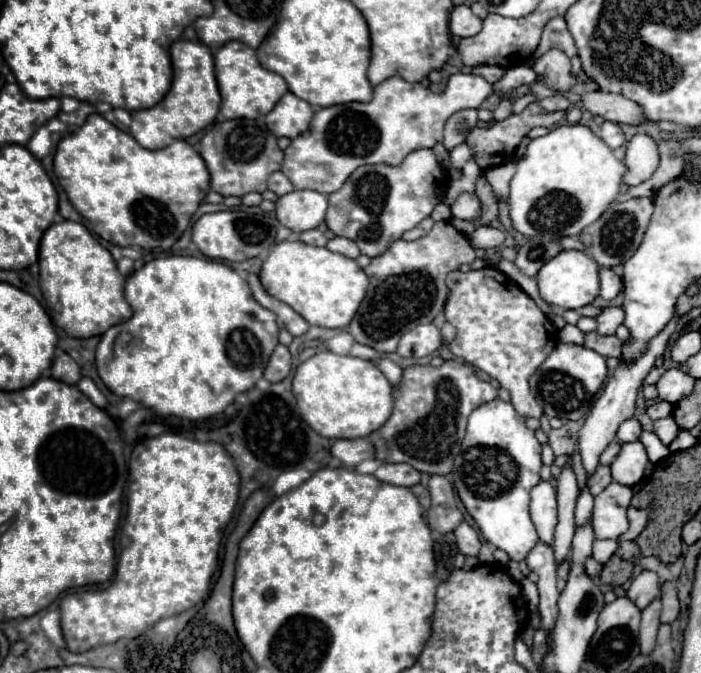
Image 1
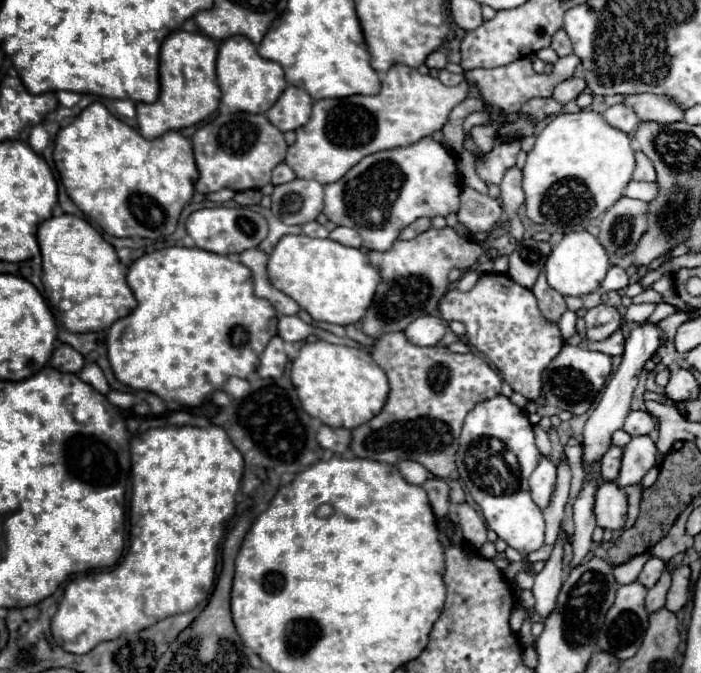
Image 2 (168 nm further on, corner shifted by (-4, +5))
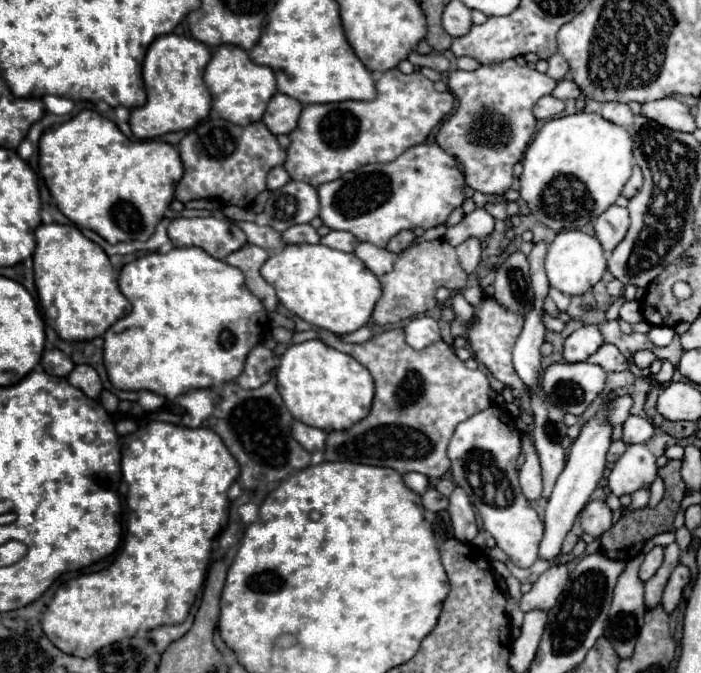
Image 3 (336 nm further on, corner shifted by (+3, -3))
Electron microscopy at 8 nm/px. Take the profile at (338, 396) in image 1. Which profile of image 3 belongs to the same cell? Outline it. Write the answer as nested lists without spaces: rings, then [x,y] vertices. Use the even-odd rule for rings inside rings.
[[[320,339],[288,345],[276,369],[276,381],[292,417],[324,431],[348,429],[358,423],[366,413],[370,413],[374,399],[374,381],[368,369],[354,361],[354,357],[324,345]]]

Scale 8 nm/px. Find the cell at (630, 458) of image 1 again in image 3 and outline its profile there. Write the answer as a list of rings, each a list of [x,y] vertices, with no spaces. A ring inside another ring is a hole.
[[[628,445],[608,475],[608,487],[618,497],[632,495],[638,489],[648,489],[656,475],[658,465],[650,449],[646,445]]]

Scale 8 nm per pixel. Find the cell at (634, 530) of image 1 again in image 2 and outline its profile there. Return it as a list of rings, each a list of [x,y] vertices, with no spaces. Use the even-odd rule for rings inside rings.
[[[629,485],[629,487],[625,487],[623,491],[625,491],[627,497],[629,497],[629,513],[627,513],[627,523],[625,523],[625,527],[633,527],[635,521],[637,521],[637,517],[639,517],[639,499],[641,499],[643,489],[641,489],[639,485]]]

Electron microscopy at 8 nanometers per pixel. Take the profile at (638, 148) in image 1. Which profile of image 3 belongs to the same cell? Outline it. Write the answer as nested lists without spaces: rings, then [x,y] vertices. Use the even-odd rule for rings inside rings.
[[[634,165],[634,169],[632,169],[632,177],[630,177],[628,183],[624,185],[622,195],[630,199],[630,197],[634,197],[634,195],[640,191],[640,187],[642,187],[642,171],[638,169],[638,165]]]

